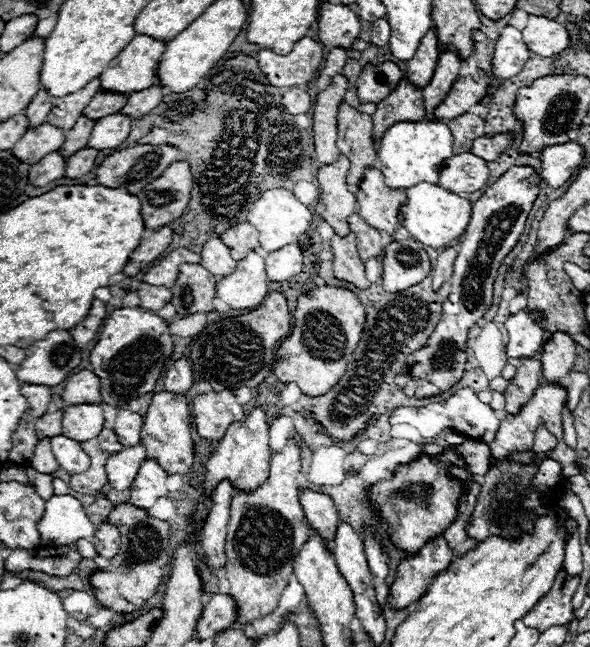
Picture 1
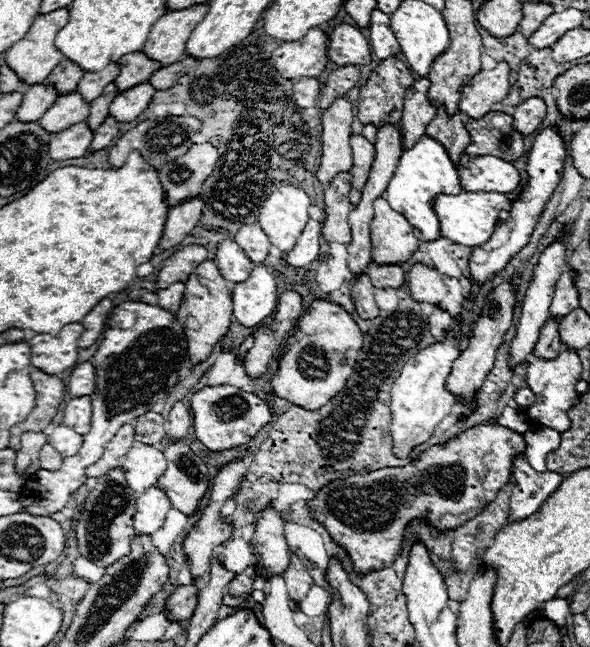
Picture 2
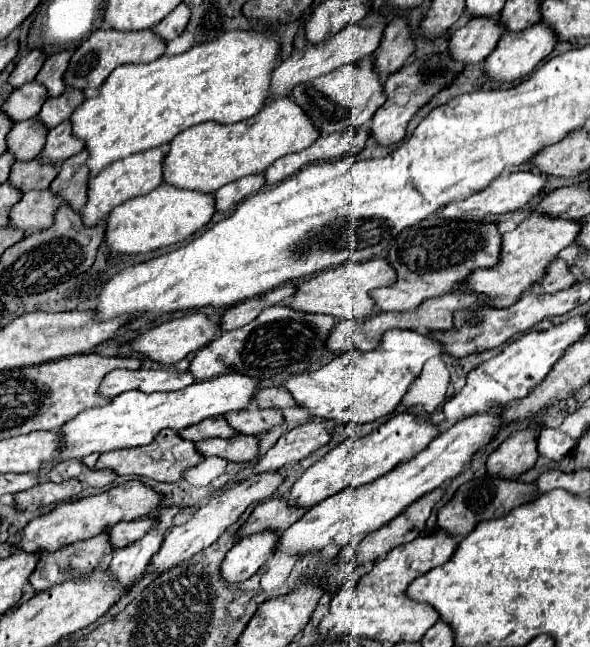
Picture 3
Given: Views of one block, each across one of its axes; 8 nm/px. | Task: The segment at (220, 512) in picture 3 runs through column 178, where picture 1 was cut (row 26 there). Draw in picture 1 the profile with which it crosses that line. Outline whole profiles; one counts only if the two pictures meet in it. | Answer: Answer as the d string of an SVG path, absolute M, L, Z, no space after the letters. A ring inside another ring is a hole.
M530 14L528 24L522 30L522 36L526 46L538 56L552 56L568 46L566 28L544 16Z

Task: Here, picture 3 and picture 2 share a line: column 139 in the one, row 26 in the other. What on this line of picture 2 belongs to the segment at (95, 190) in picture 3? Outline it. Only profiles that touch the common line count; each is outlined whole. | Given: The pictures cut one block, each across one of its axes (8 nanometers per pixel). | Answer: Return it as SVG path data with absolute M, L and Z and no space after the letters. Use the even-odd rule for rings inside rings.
M208 4L190 6L188 10L170 10L152 26L142 52L162 62L162 66L182 60L184 46L198 22L204 20L204 14L208 14Z

